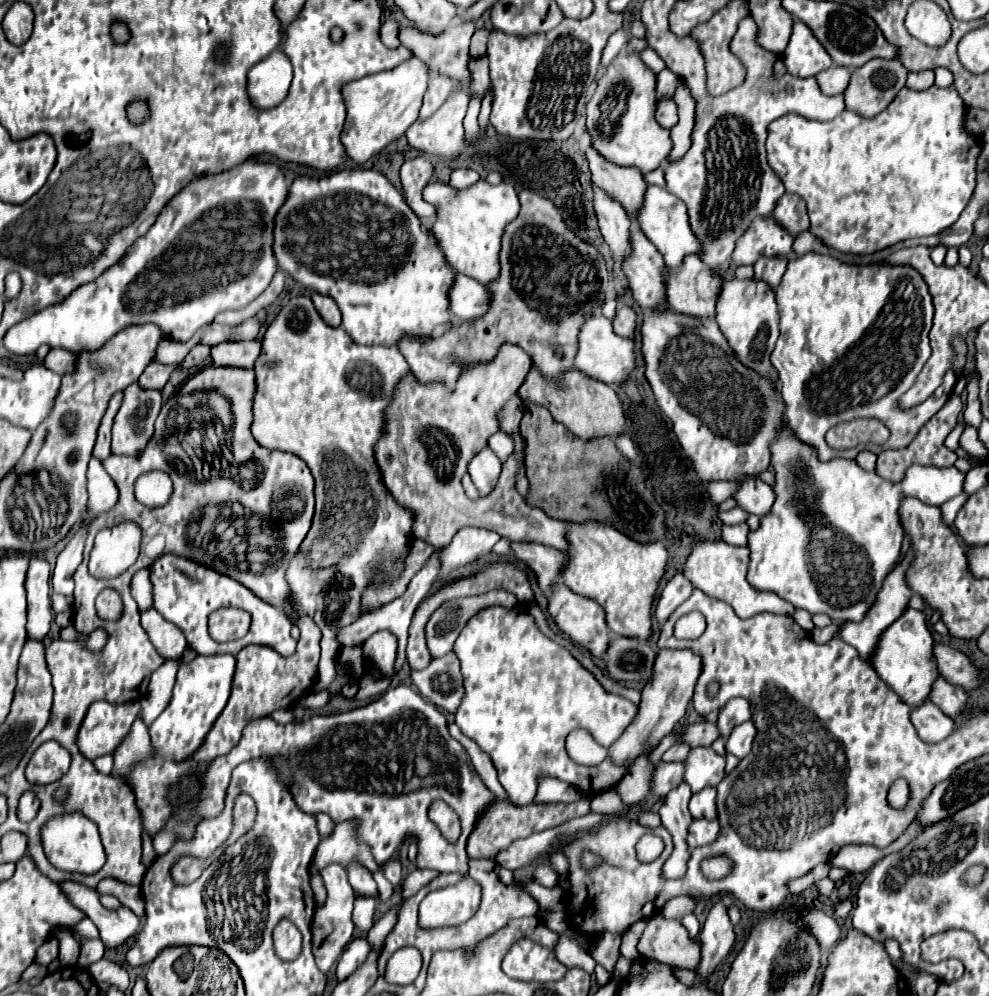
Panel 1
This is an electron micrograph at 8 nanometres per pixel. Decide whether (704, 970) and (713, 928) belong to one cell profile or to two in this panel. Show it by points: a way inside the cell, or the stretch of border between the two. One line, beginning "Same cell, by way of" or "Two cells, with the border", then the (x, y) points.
Same cell, by way of (709, 937)

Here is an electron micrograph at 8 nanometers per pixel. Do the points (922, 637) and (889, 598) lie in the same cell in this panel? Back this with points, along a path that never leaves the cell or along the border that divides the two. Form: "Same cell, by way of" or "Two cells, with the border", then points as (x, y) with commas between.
Two cells, with the border (870, 666), (883, 633), (892, 624), (895, 624), (896, 620), (899, 620), (900, 616), (903, 616), (909, 607)

